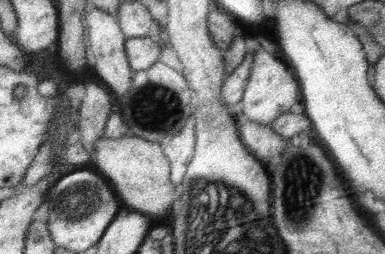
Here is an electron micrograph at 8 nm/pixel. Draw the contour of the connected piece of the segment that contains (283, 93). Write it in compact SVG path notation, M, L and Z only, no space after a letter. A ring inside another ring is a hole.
M265 50L255 52L253 66L251 66L251 72L247 78L247 88L241 98L241 114L261 126L271 126L279 114L289 112L289 108L295 102L301 102L301 98L303 96L301 96L301 88L299 88L299 80L295 76L293 68L289 68L287 64L277 60L273 54L267 54Z

